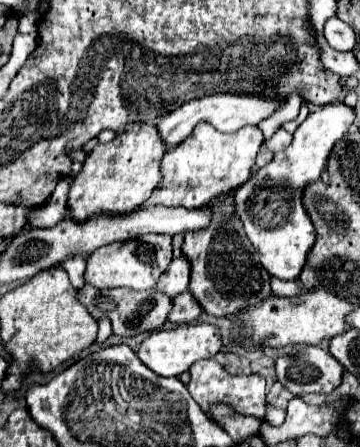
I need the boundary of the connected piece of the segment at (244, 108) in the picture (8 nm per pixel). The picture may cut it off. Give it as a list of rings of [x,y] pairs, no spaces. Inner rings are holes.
[[[225,93],[225,95],[211,95],[211,97],[201,97],[201,99],[193,99],[185,105],[181,105],[179,109],[163,115],[159,119],[157,133],[165,145],[165,149],[173,149],[177,143],[185,141],[185,137],[189,137],[195,129],[197,123],[201,121],[209,121],[213,127],[217,127],[221,133],[233,133],[245,125],[257,125],[261,119],[267,119],[277,105],[281,105],[281,101],[275,99],[265,99],[265,97],[257,97],[257,95],[245,95],[241,97],[239,93]]]

